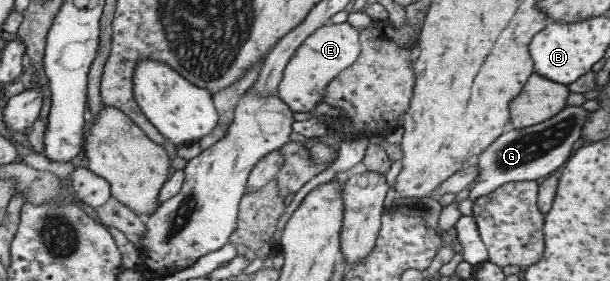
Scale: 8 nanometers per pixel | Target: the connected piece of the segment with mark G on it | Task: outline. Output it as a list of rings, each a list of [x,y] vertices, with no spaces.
[[[566,106],[560,113],[542,123],[522,129],[509,127],[474,159],[473,164],[477,165],[479,172],[470,185],[469,199],[474,201],[488,195],[505,183],[536,180],[552,174],[572,155],[572,147],[580,139],[581,129],[589,118],[589,113],[580,106]]]

